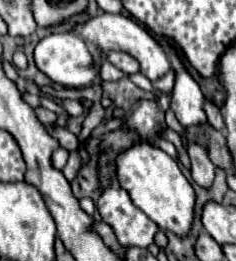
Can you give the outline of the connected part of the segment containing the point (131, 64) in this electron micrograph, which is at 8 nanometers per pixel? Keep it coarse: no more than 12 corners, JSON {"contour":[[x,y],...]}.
{"contour":[[109,52],[109,60],[127,76],[139,72],[139,62],[125,52]]}

